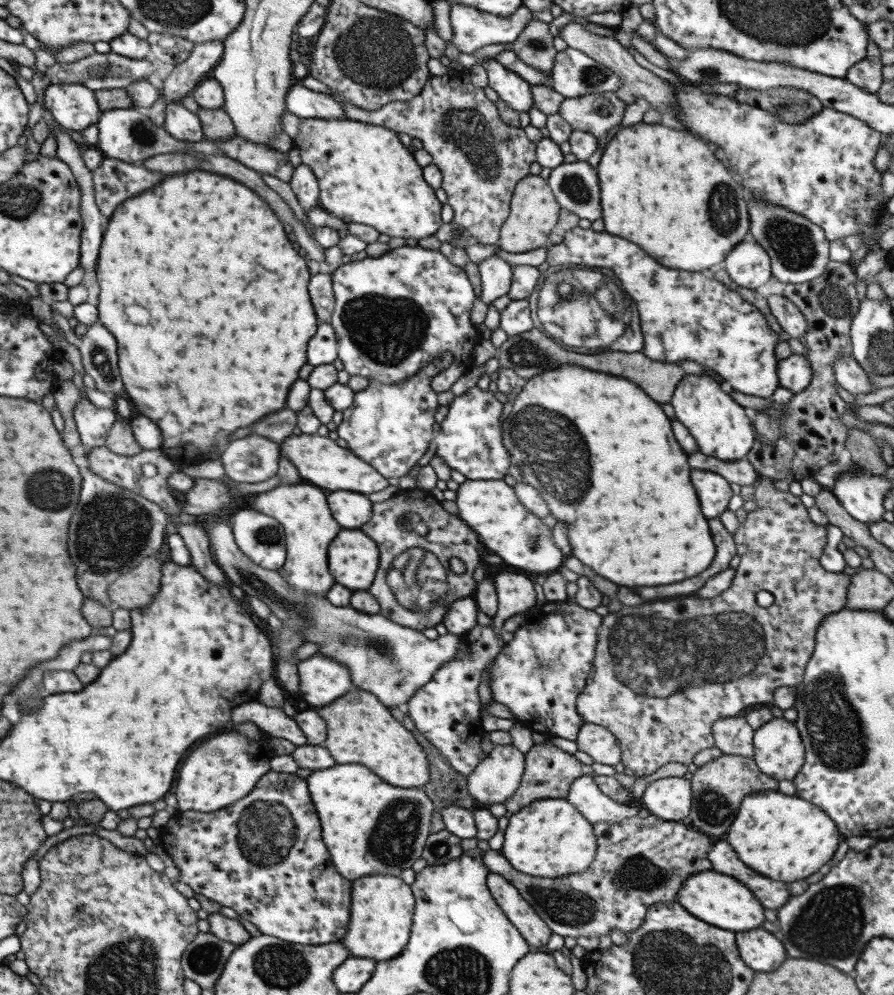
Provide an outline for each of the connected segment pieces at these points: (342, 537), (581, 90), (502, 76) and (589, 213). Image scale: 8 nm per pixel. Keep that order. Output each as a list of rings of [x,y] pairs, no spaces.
[[[342,530],[328,548],[334,580],[350,590],[368,590],[378,570],[378,546],[360,530]]]
[[[570,47],[557,52],[550,74],[550,86],[564,98],[615,93],[623,86],[623,80],[613,70]]]
[[[496,58],[482,60],[488,74],[489,86],[508,107],[522,113],[534,108],[531,84],[515,72],[509,71]]]
[[[586,161],[556,166],[547,181],[561,208],[590,222],[603,217],[598,174]]]

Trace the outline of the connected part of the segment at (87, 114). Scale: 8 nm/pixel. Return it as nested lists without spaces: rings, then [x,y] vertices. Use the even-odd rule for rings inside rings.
[[[56,82],[46,87],[44,107],[62,129],[83,132],[101,116],[95,92],[82,84]]]

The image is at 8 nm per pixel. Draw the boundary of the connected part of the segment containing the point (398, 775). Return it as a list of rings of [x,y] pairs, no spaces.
[[[354,690],[344,694],[334,704],[318,708],[318,714],[328,724],[328,738],[324,746],[338,764],[364,764],[384,782],[398,788],[423,787],[429,781],[429,764],[422,746],[412,732],[396,722],[388,708],[370,692]]]

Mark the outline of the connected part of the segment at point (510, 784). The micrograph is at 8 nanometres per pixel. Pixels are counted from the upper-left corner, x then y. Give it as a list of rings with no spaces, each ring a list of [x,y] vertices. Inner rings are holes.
[[[498,744],[467,775],[467,789],[477,807],[502,804],[515,794],[525,771],[525,754],[510,744]]]

